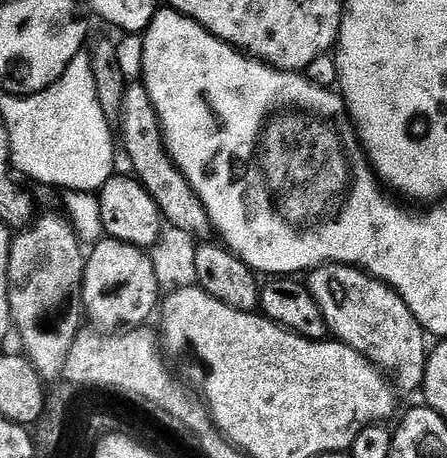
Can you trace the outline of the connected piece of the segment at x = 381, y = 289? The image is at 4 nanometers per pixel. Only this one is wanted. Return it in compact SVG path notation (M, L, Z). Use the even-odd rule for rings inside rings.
M342 262L316 266L306 275L305 285L321 308L328 331L338 341L368 358L380 371L395 374L394 381L399 381L405 389L418 391L422 387L429 338L396 290L360 267L345 266Z

